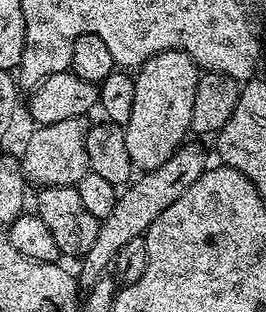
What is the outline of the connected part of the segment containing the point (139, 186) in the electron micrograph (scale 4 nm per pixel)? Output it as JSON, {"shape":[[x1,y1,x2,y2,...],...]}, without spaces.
{"shape":[[191,144,180,145,177,152,169,155,169,159,165,159,165,163,161,163,161,167,140,172,116,196,113,212,99,223,97,243,93,243,93,247,89,247,89,251,81,258,83,270,78,270,77,273,80,286,96,285,106,274,103,272,106,269,108,272,109,266,121,251,121,247,125,247,125,243,129,243,129,239,144,236,147,228,153,223,153,219,157,219,157,215,161,215,161,211,165,211,165,207,169,207,169,203,174,203,179,196,185,195,185,191,189,191,189,187,193,187,193,183,197,183,200,175,209,168,206,151,199,145]]}

